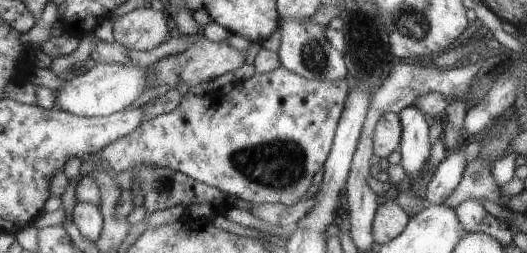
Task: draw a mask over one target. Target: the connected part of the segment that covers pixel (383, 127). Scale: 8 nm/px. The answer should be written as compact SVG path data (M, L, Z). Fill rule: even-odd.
M388 112L381 117L374 136L374 154L379 160L386 161L400 148L403 130L399 113Z

